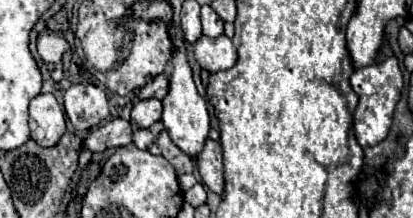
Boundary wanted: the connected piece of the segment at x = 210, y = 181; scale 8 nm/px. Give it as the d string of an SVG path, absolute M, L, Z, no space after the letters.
M208 139L204 151L196 159L200 175L210 191L216 195L224 193L224 165L222 165L222 147L218 141Z

